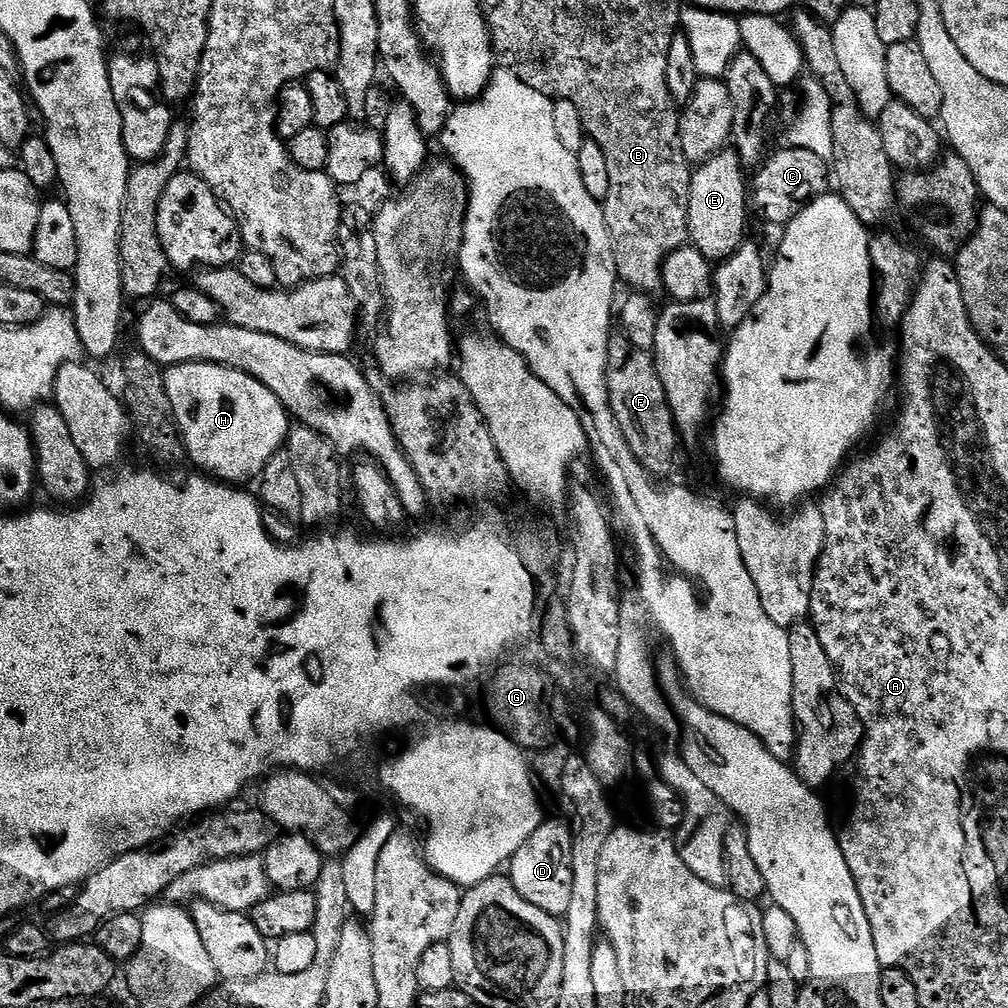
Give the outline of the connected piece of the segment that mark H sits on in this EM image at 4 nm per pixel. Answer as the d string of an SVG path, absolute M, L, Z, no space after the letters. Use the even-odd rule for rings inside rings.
M174 364L165 371L164 377L184 438L187 459L193 460L201 473L225 484L244 486L251 476L259 477L274 454L285 447L290 433L288 411L271 390L250 374L220 364Z

